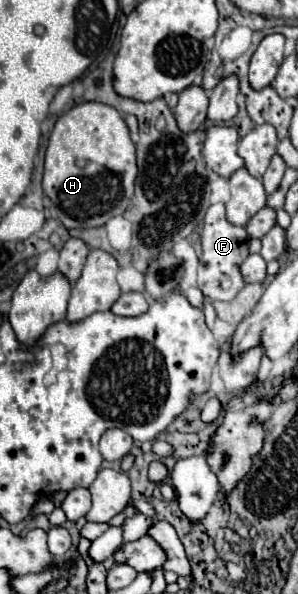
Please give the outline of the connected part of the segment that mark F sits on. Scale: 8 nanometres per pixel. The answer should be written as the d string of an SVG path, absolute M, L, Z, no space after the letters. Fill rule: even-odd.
M215 203L215 205L209 207L209 211L205 215L201 243L203 243L203 255L199 259L199 277L197 277L199 289L211 301L215 301L215 299L233 301L237 297L237 293L243 289L243 285L245 285L243 277L239 273L239 267L245 261L245 257L249 255L247 231L243 227L231 225L227 221L227 217L225 217L225 205Z

